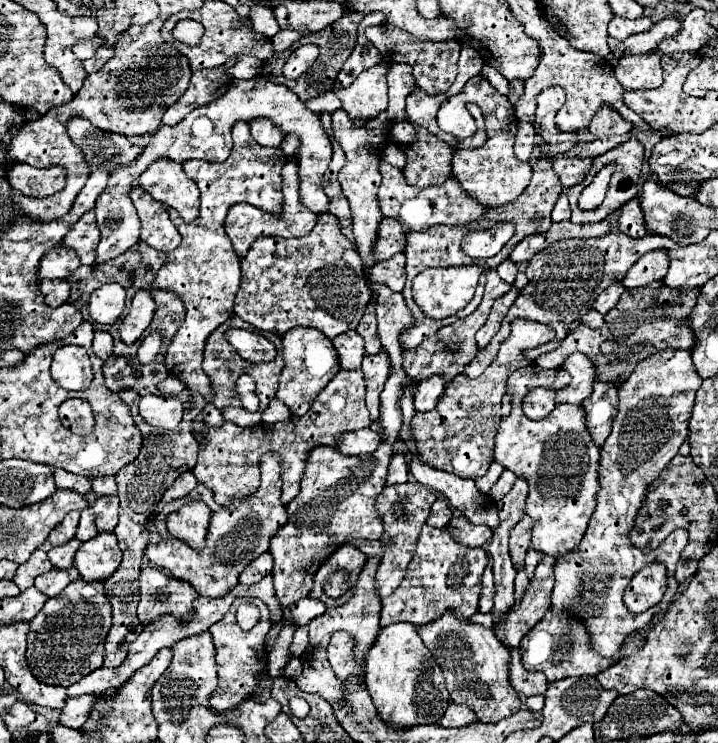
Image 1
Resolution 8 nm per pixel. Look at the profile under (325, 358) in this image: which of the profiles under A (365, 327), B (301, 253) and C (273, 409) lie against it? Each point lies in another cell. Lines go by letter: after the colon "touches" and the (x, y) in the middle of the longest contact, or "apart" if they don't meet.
A: apart
B: touches (308, 327)
C: touches (284, 403)

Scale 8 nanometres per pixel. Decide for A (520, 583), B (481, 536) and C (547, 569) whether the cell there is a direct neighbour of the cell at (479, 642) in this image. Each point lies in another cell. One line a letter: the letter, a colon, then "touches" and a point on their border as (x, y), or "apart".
A: apart
B: apart
C: touches (499, 640)

